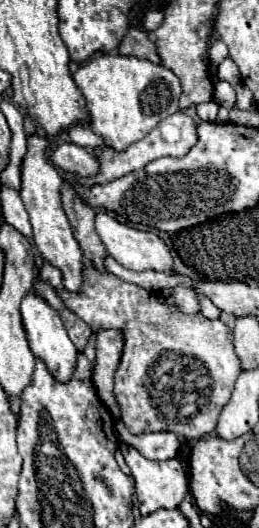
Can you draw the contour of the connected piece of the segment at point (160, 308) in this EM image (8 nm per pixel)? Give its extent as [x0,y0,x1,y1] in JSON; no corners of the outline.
[39,261,241,443]

